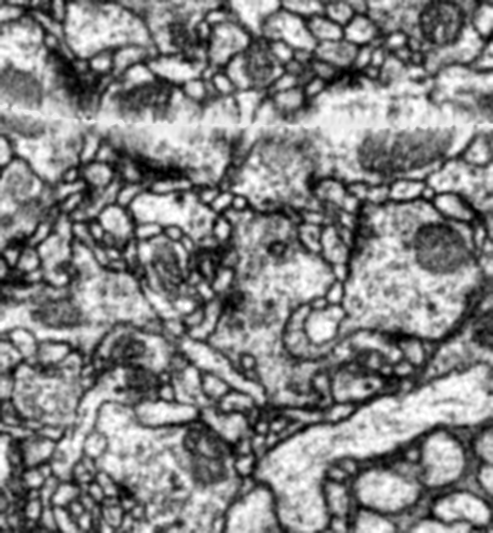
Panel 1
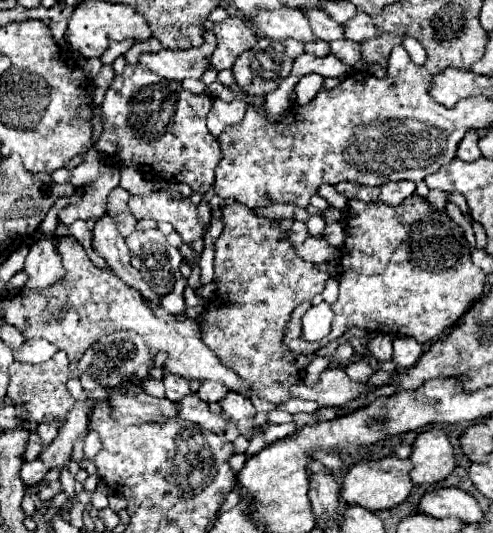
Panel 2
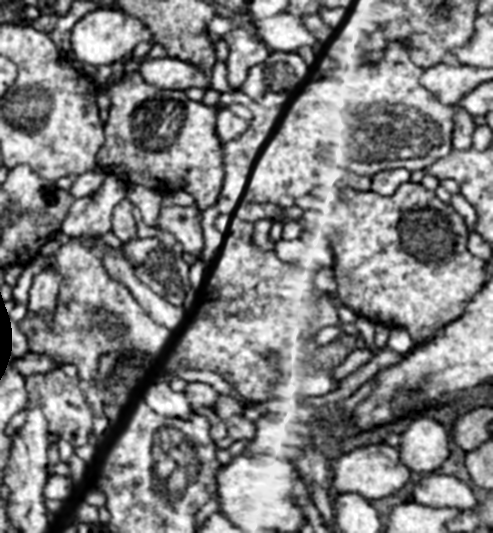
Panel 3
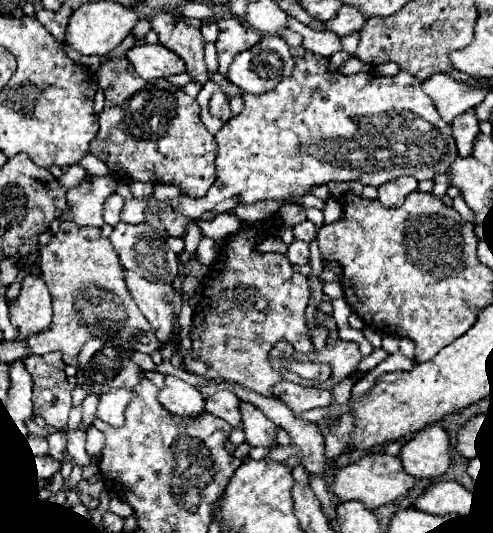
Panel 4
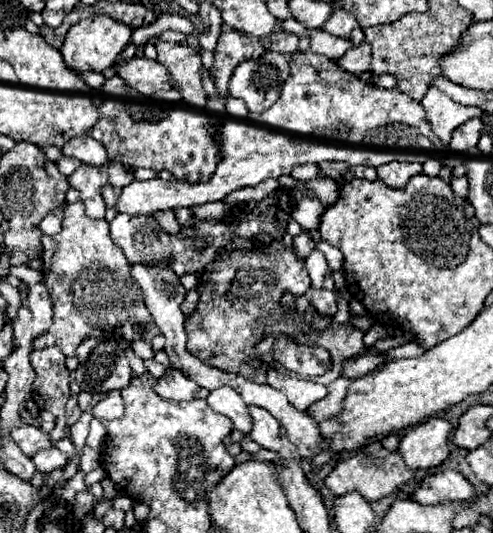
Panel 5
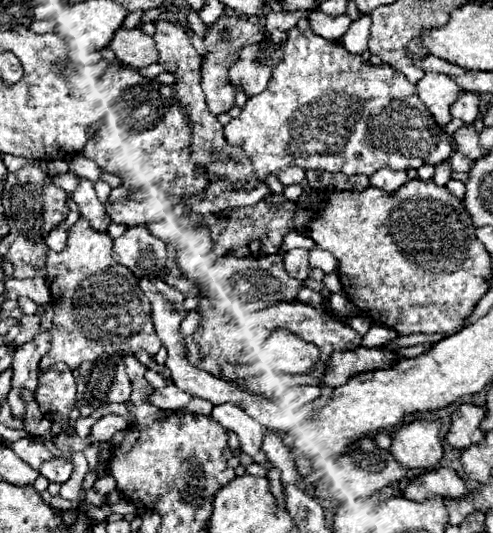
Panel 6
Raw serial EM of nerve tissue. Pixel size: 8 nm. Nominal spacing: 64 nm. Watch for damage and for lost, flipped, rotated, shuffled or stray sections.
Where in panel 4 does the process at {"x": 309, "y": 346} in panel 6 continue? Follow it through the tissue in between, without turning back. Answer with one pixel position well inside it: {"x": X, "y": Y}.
{"x": 310, "y": 371}

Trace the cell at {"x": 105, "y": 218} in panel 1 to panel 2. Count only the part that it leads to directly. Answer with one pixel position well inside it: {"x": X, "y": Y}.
{"x": 108, "y": 243}

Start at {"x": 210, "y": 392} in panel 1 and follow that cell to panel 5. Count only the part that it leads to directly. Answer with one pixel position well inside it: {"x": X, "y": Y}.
{"x": 225, "y": 400}

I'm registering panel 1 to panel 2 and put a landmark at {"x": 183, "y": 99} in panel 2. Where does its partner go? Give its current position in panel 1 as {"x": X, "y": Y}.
{"x": 175, "y": 100}

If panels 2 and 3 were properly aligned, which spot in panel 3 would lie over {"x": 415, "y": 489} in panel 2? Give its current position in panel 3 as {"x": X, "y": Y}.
{"x": 411, "y": 480}

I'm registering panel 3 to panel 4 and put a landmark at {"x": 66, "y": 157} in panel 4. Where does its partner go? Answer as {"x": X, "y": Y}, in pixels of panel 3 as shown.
{"x": 72, "y": 167}

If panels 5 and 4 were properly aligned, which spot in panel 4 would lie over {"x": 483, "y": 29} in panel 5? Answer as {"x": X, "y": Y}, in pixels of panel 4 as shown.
{"x": 484, "y": 17}

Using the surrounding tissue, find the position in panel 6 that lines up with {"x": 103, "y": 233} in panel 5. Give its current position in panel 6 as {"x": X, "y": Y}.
{"x": 106, "y": 250}

